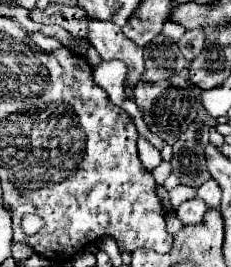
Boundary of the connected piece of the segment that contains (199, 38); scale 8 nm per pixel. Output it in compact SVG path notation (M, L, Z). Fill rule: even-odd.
M191 29L191 31L187 31L187 33L177 41L181 53L183 53L185 59L189 59L189 61L191 61L195 55L199 55L199 51L203 49L203 43L205 43L205 31L203 31L203 29Z

